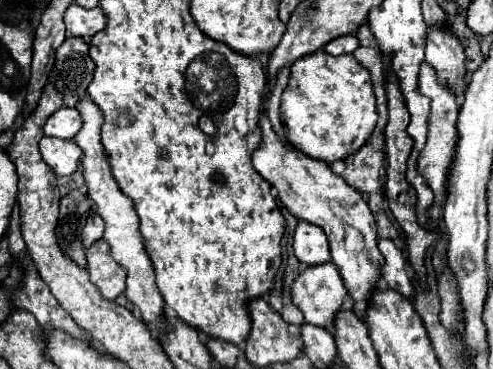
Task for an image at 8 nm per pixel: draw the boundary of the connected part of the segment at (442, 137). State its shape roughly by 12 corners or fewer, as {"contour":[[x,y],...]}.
{"contour":[[421,64],[419,90],[431,98],[419,174],[435,192],[429,210],[439,222],[447,160],[459,108],[435,72]]}

